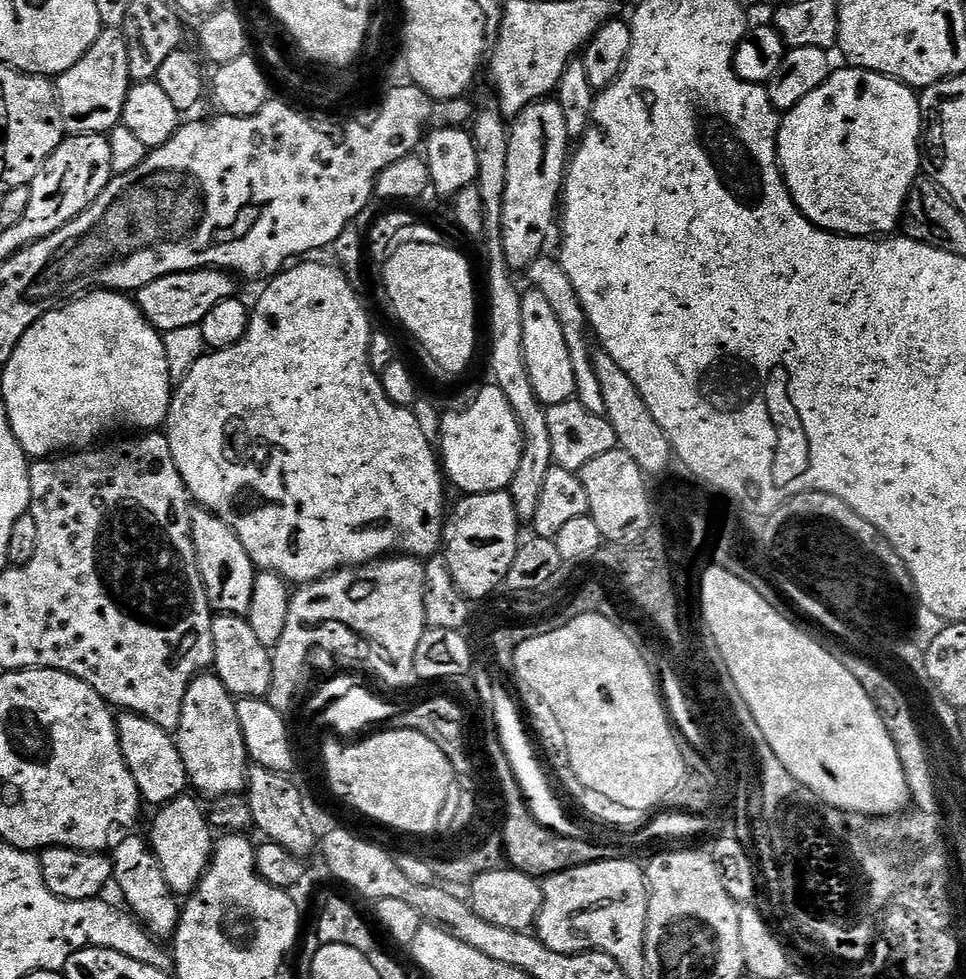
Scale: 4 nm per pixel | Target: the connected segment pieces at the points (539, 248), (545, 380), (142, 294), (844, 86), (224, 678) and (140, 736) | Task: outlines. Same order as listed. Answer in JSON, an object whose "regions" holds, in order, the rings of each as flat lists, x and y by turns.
{"regions":[[[555,99,539,100,511,121,506,158,506,194,500,227,504,257,509,268,526,270,545,251,544,243,552,232,552,223,558,220,564,173,568,171,569,159,566,117]],[[534,290,525,291,522,295,522,350,526,370,530,374,530,386,534,386,534,394,538,394,544,405,566,402,575,397,574,362,570,362,562,322,558,322,558,314,554,314,546,297]],[[219,268,175,272,166,278,150,282,150,286,142,286,135,293,134,299,141,314,155,326,157,332,163,334,170,330,179,330,181,326,201,324,206,314,210,314,210,310,218,306,218,302,226,302,237,295,235,282,237,283,229,273,222,272]],[[851,66,837,67,814,94,806,94,798,106,791,108,789,112,783,113,780,122,780,133,776,139,776,156,780,159,780,171,784,178,793,202,800,208,811,224,816,224,827,232,835,232,842,236,867,236,869,238,884,238,895,233,901,227,904,215,904,204,912,185,916,183,922,172,922,121,920,118,920,97,913,89,901,80,894,80,890,76,883,76,877,72,867,72,861,68]],[[216,614,212,617,214,634,214,675,226,686,231,696,241,700,263,700,270,690,272,654,254,634,247,618,234,614]],[[121,711,116,716,116,733,120,739,120,749,126,766,145,805,163,806,189,791,186,766,182,762,182,754,178,754,173,733,162,730,162,726,150,722,150,718,126,711]]]}

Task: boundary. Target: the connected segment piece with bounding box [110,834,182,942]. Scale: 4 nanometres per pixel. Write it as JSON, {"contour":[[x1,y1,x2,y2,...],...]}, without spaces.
{"contour":[[136,834,125,835,111,849,114,888,124,895,124,900,128,903,127,911,148,929,150,935,161,942,171,941,175,937,176,927,180,924,181,901,166,882,166,874,162,874,162,866,151,843,145,837,143,840,140,836,132,835]]}

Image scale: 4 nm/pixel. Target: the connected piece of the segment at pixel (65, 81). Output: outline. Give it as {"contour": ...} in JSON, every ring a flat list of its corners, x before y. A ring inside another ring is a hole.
{"contour":[[105,27,98,34,94,46,90,46,90,50,70,66,70,70,55,77,54,83,65,133,99,136,111,132,124,119,126,94,134,83,130,74,130,50,126,50,123,31]]}

